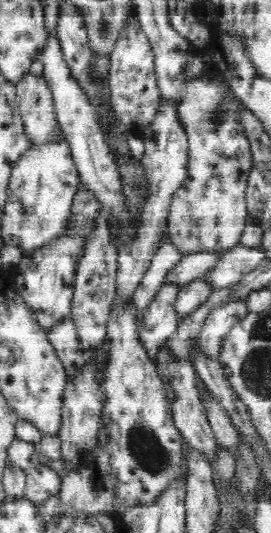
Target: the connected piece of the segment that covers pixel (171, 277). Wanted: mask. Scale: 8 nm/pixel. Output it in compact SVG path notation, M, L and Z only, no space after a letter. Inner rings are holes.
M209 252L192 253L182 256L177 265L166 275L164 283L174 283L177 287L185 287L191 281L204 277L219 261L219 255L210 255Z

